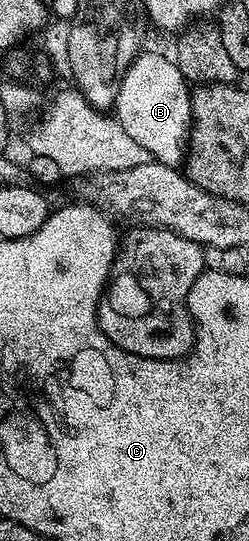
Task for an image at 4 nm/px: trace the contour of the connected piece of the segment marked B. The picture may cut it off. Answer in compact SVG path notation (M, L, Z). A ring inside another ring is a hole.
M146 49L128 66L112 109L125 132L143 146L155 162L179 168L185 160L187 138L191 132L191 92L173 58Z

